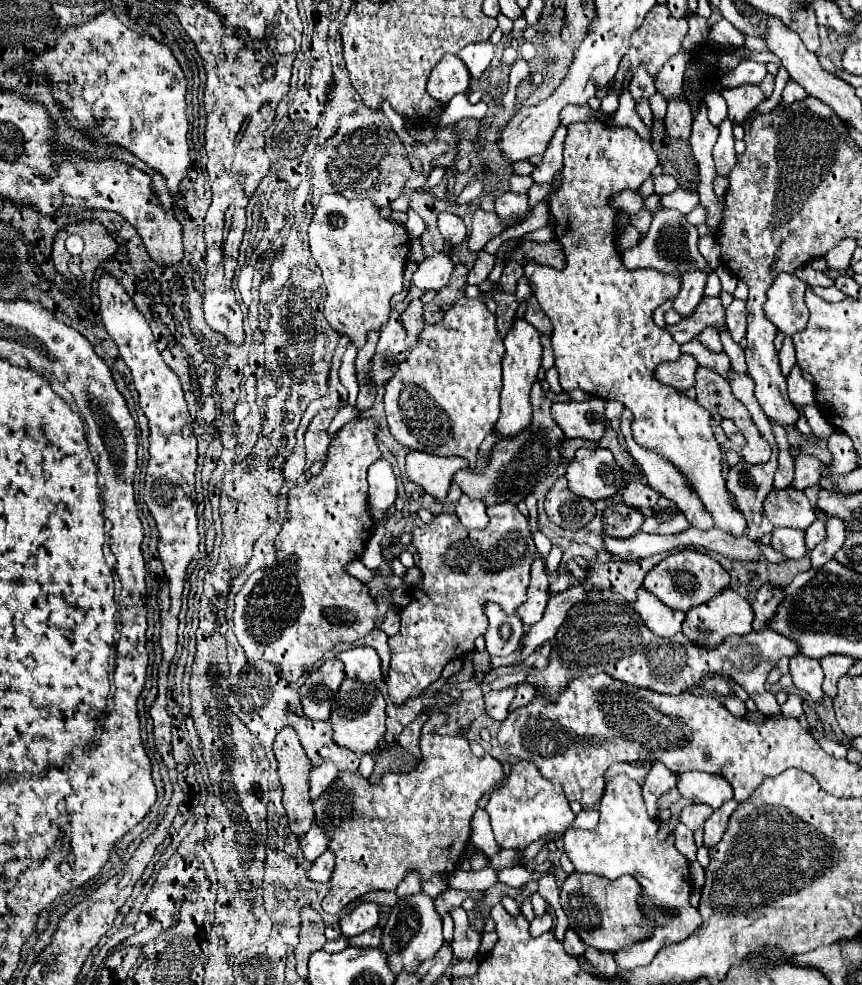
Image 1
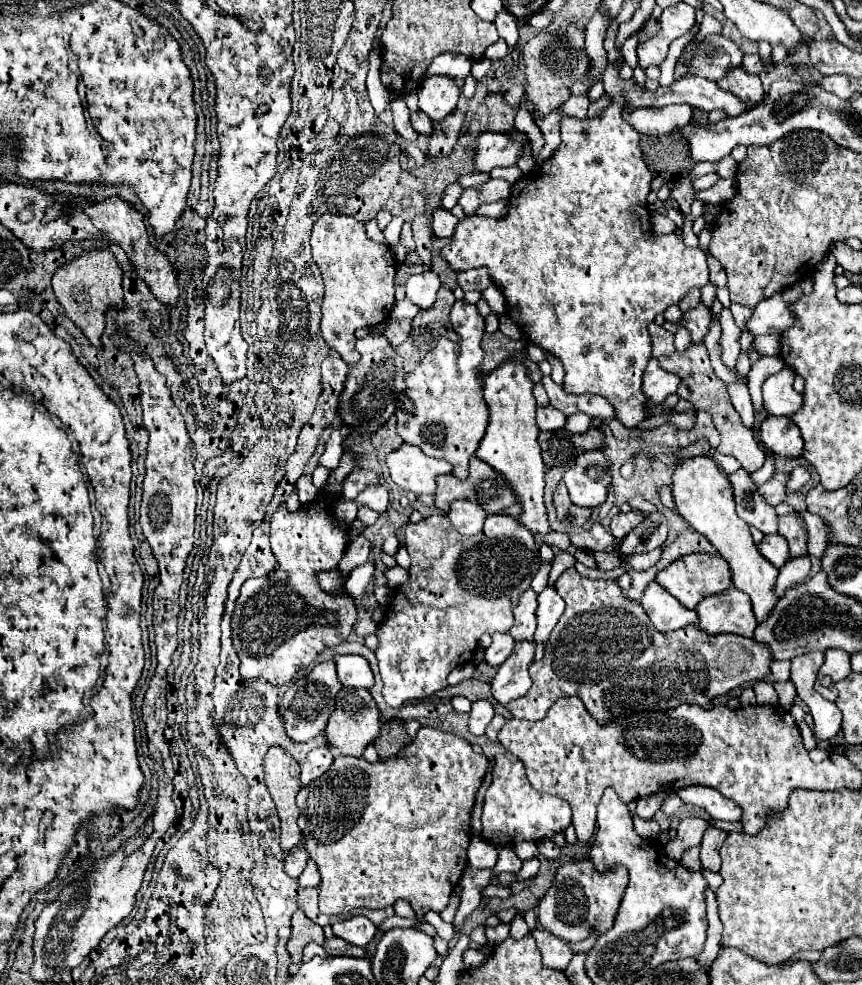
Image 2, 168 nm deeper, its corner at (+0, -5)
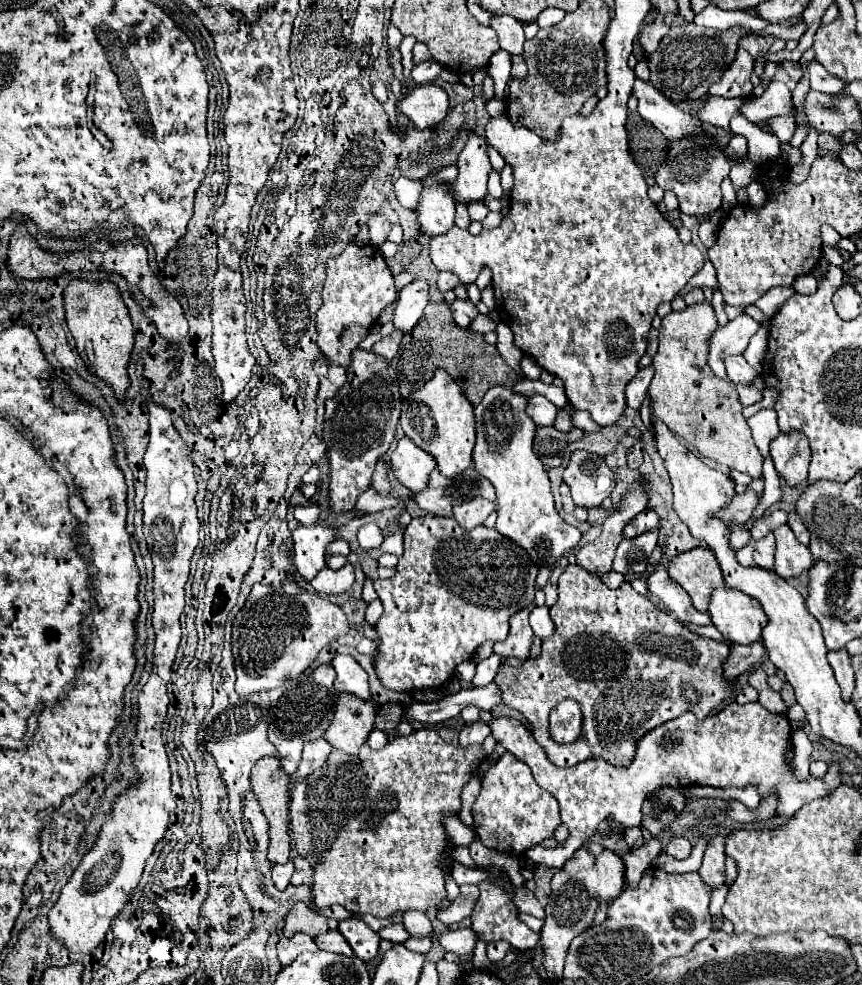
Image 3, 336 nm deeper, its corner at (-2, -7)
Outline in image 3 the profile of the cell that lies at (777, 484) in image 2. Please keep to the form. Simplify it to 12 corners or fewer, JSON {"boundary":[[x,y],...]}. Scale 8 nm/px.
{"boundary":[[752,491],[734,497],[718,517],[730,527],[752,515],[758,495]]}

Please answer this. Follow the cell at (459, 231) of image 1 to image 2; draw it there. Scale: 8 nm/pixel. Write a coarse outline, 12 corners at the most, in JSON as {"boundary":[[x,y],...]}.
{"boundary":[[450,211],[432,213],[436,237],[452,237],[458,219]]}

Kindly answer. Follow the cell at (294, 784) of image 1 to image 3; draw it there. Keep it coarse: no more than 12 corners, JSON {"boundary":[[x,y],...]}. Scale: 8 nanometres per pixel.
{"boundary":[[262,757],[250,775],[268,819],[268,861],[290,853],[290,777],[278,757]]}

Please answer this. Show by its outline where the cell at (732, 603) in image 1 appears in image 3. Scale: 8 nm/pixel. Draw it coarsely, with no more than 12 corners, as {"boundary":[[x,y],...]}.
{"boundary":[[712,591],[708,613],[730,643],[758,641],[768,615],[754,597]]}

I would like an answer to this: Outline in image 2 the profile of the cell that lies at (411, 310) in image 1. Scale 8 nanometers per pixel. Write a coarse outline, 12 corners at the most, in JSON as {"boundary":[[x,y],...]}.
{"boundary":[[388,319],[384,335],[398,347],[412,331],[412,319]]}

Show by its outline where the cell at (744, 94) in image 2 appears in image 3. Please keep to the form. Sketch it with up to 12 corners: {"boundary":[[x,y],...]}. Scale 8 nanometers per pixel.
{"boundary":[[738,49],[736,59],[710,95],[738,97],[752,91],[754,59]]}

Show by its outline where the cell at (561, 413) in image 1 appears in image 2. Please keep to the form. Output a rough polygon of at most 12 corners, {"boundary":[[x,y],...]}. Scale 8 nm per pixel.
{"boundary":[[538,407],[536,421],[542,431],[566,427],[558,409]]}

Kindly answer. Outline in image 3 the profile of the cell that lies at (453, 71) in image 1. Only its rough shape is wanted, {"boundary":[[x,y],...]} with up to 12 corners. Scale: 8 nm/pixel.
{"boundary":[[416,85],[396,113],[416,129],[432,129],[448,113],[448,95]]}

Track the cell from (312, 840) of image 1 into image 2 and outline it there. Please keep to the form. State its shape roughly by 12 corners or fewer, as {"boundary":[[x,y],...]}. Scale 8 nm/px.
{"boundary":[[298,845],[286,855],[286,871],[300,877],[308,863],[308,851]]}

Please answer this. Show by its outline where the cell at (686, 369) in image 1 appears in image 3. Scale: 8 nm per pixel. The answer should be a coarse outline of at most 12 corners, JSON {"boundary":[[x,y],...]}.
{"boundary":[[654,367],[640,369],[626,385],[626,405],[640,409]]}

